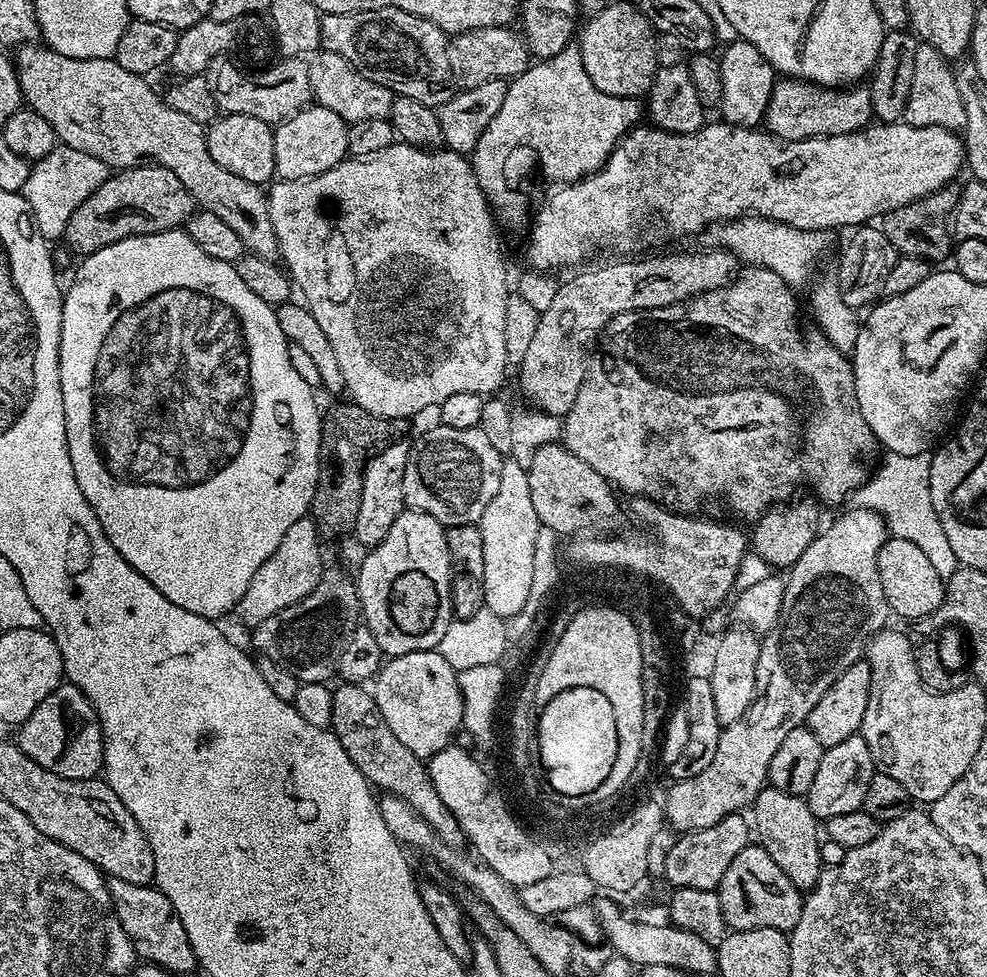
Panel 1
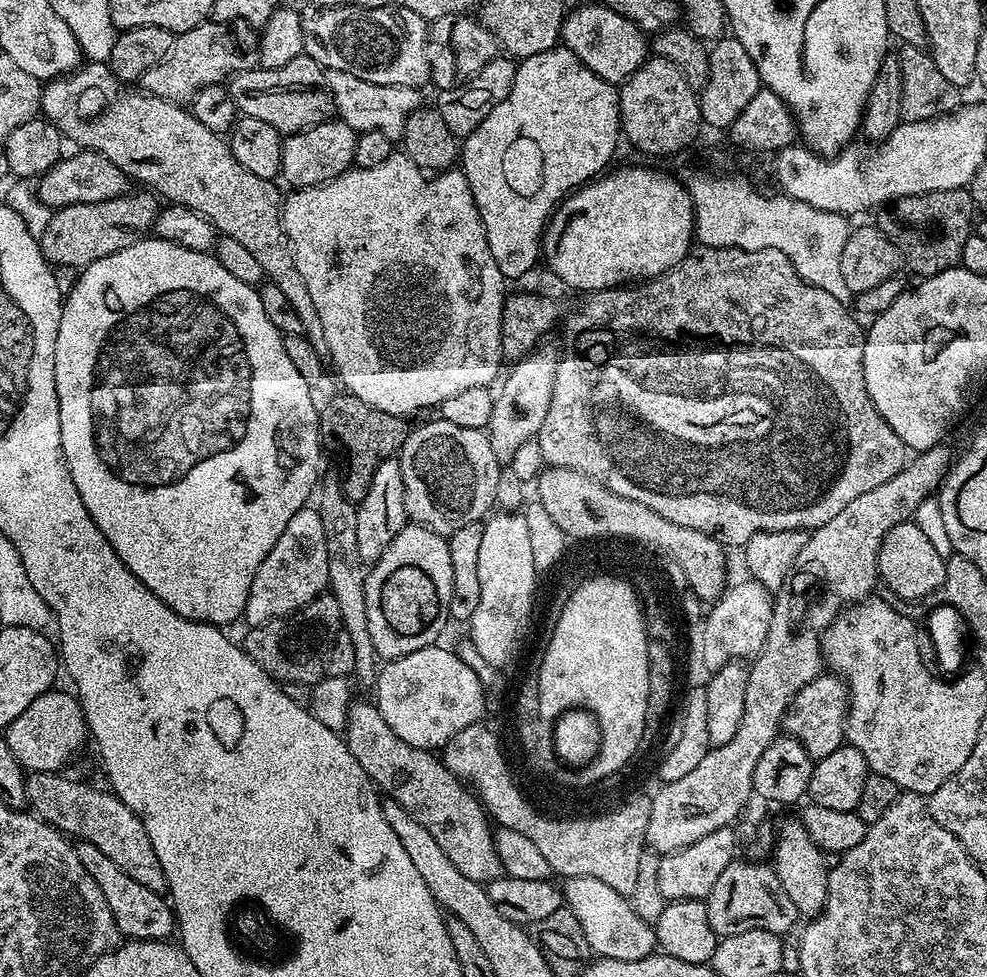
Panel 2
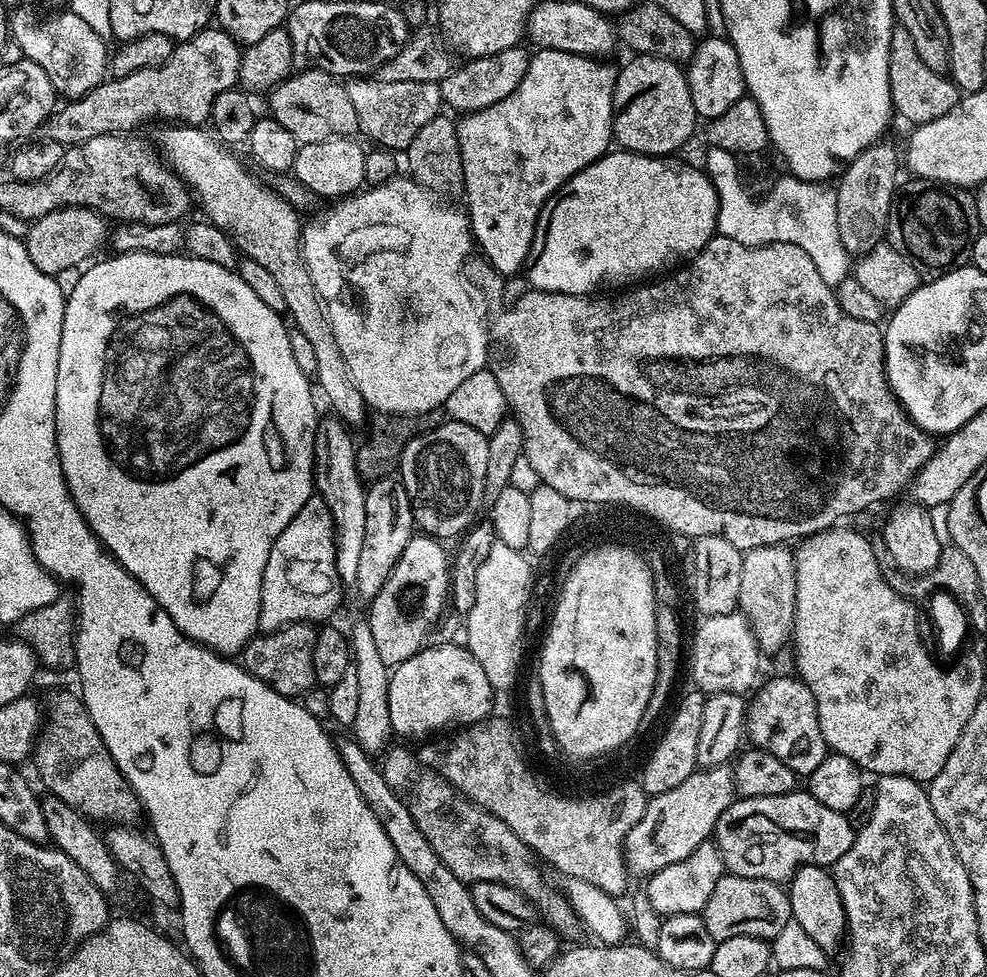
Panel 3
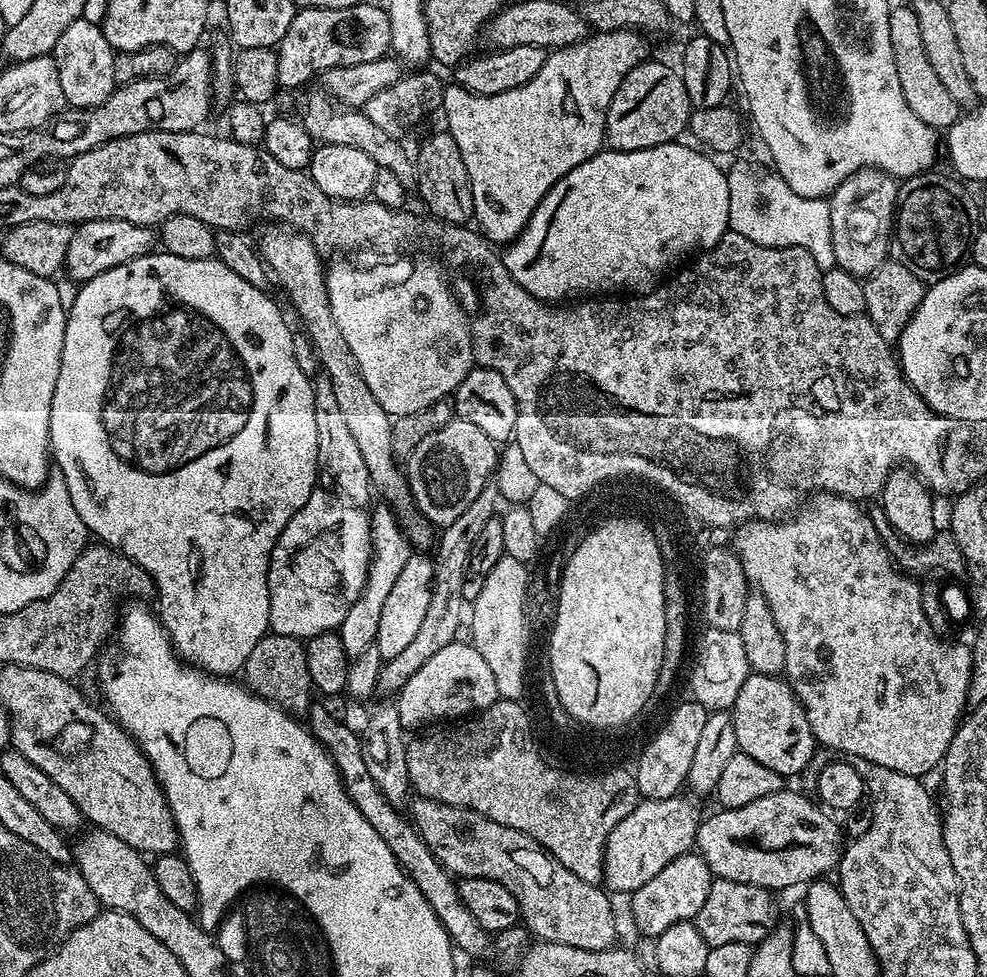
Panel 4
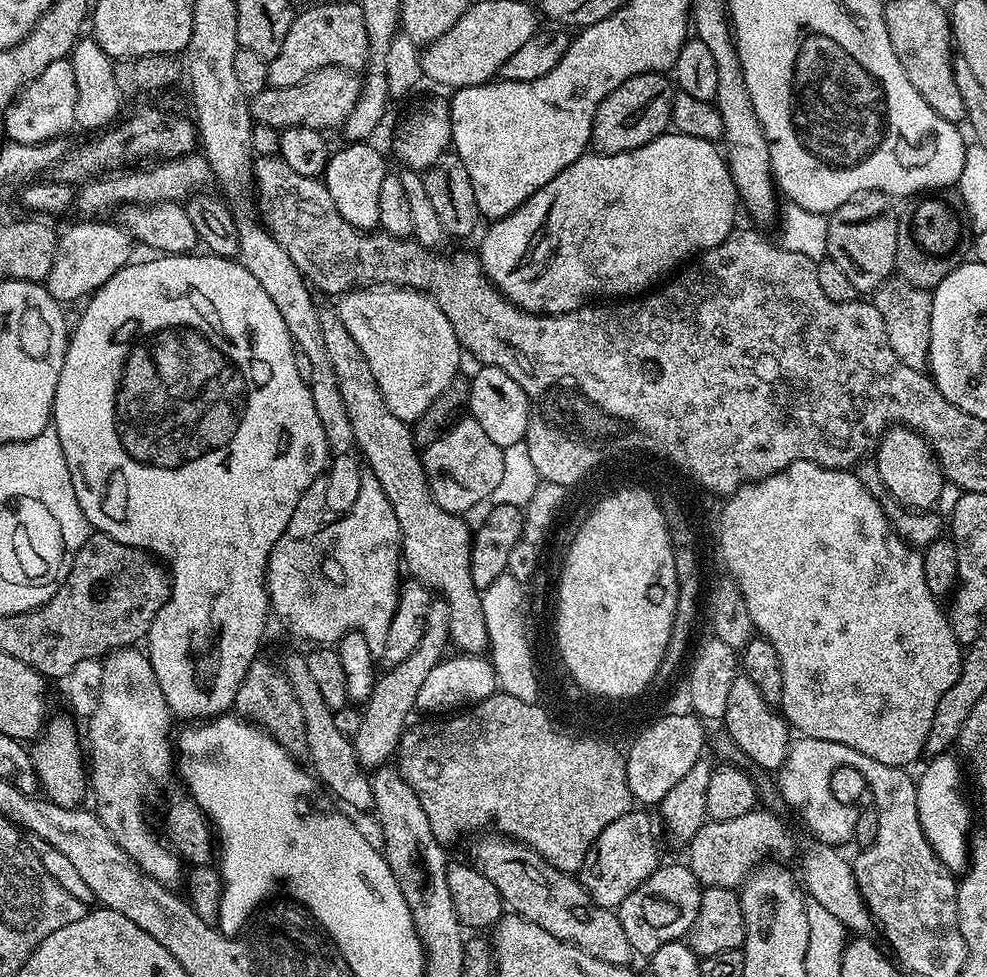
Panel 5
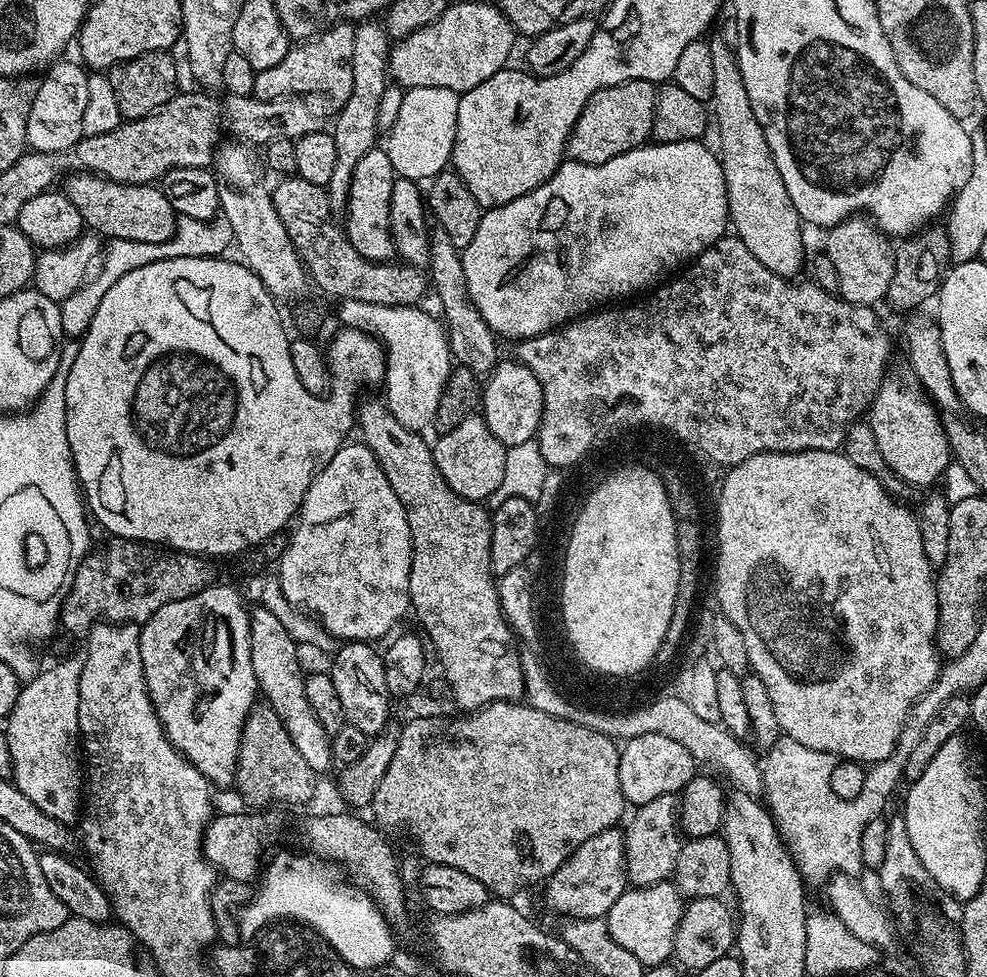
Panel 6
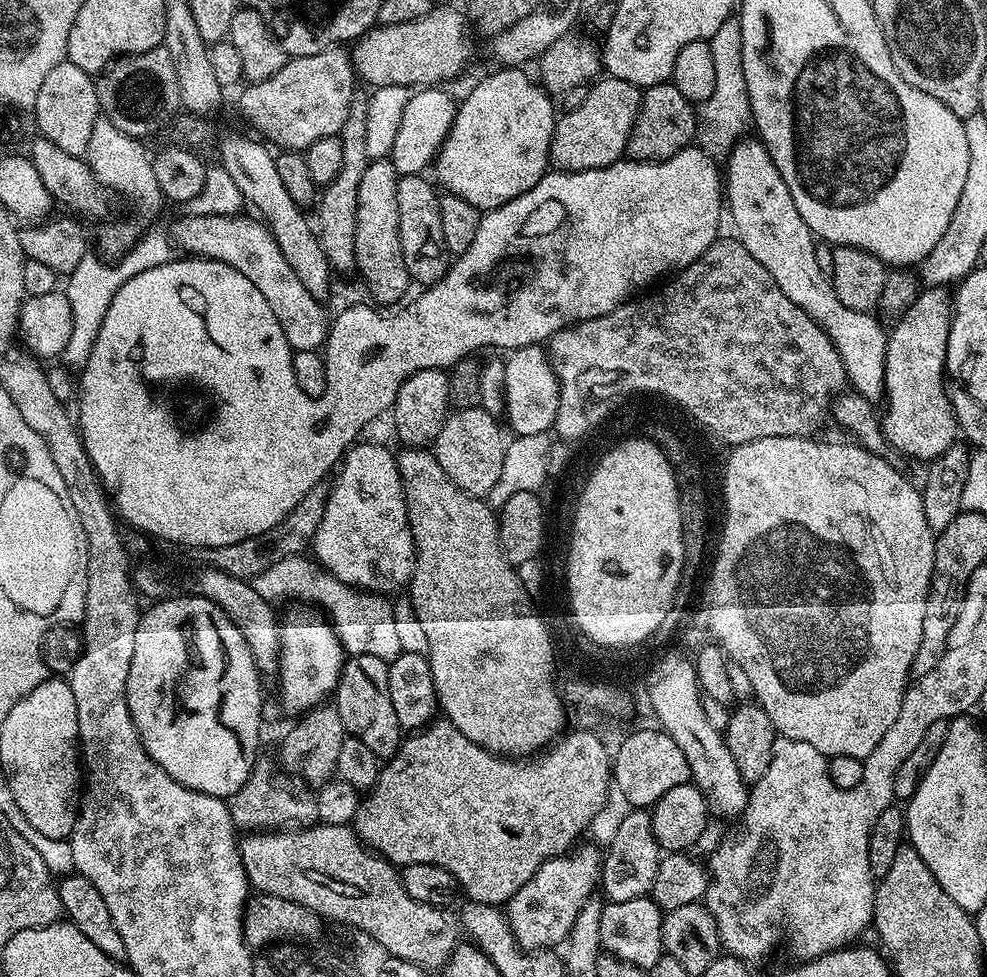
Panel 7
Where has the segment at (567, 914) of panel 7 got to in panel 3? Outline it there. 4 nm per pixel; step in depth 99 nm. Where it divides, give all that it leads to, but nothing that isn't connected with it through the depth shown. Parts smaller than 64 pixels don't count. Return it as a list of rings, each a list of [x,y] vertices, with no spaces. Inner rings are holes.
[[[731,767],[700,768],[686,782],[651,797],[640,821],[630,830],[624,843],[624,861],[633,877],[647,878],[682,858],[690,858],[715,833],[718,818],[737,799]]]

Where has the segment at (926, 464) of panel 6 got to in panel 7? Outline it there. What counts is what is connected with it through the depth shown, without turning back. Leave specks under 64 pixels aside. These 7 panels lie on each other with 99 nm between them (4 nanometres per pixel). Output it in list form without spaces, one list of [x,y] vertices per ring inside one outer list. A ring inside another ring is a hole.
[[[947,287],[924,288],[917,296],[914,306],[910,306],[910,310],[906,310],[906,314],[902,314],[902,318],[895,321],[888,332],[882,397],[883,403],[888,405],[882,408],[882,427],[884,436],[890,441],[893,449],[912,460],[934,461],[958,440],[954,410],[948,397],[949,385],[944,384],[953,311],[954,300]]]

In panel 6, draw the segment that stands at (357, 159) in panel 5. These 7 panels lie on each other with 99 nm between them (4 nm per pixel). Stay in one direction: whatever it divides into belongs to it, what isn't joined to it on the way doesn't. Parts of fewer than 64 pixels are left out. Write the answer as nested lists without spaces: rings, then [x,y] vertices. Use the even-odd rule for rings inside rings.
[[[380,146],[372,147],[364,154],[350,180],[348,191],[348,207],[346,231],[350,246],[371,260],[388,262],[393,259],[394,249],[390,234],[390,193],[394,191],[394,182],[398,179],[394,166],[390,164],[385,149]]]

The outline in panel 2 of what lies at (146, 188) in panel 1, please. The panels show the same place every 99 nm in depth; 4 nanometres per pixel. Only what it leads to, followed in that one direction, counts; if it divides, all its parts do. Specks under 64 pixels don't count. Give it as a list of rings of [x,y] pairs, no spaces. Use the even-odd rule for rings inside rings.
[[[129,191],[118,198],[110,198],[106,202],[94,202],[93,204],[71,204],[65,208],[57,208],[51,213],[49,225],[40,236],[40,249],[48,259],[48,263],[60,268],[76,268],[82,270],[88,264],[93,264],[98,258],[106,258],[110,254],[118,254],[126,250],[126,246],[134,246],[140,240],[145,239],[153,231],[158,215],[157,197],[151,191]]]

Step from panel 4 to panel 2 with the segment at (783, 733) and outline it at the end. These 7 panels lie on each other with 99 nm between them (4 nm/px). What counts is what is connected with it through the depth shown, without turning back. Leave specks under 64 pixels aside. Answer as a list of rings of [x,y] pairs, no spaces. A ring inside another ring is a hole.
[[[821,674],[814,682],[802,686],[798,694],[784,711],[782,728],[789,736],[793,736],[813,761],[826,758],[826,754],[834,754],[841,744],[845,743],[844,726],[848,718],[850,707],[846,688],[835,675]]]

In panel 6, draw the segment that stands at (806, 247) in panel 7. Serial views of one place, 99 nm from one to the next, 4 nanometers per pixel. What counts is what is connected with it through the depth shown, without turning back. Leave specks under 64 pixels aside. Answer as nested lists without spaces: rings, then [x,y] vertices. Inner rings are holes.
[[[713,39],[710,54],[714,58],[714,90],[710,108],[714,113],[714,128],[720,131],[718,155],[726,178],[731,231],[743,242],[746,250],[766,266],[766,270],[774,270],[774,274],[779,276],[799,277],[800,263],[804,260],[805,231],[800,215],[798,210],[794,210],[794,202],[790,202],[782,174],[778,174],[766,134],[762,126],[758,126],[758,118],[754,118],[754,106],[750,106],[750,94],[746,94],[746,82],[742,82],[742,70],[733,49]]]

